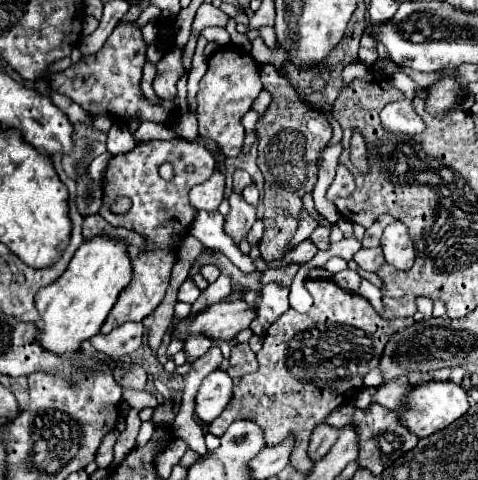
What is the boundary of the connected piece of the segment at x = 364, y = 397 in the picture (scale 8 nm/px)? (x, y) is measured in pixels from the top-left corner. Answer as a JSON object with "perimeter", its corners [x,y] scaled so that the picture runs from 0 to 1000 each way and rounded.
{"perimeter":[[[768,806],[768,810],[751,815],[751,819],[743,823],[743,831],[738,831],[738,840],[747,844],[747,852],[768,852],[768,848],[776,844],[776,835],[780,835],[780,819],[785,819],[780,806]]]}

